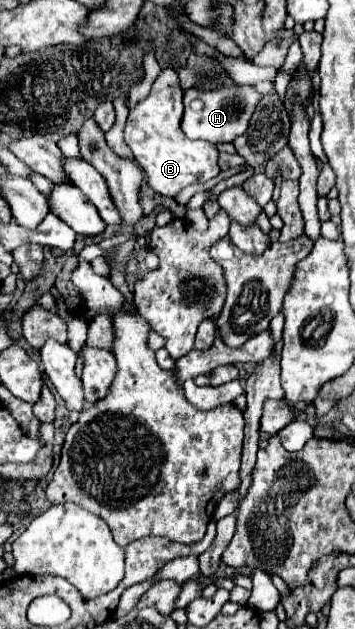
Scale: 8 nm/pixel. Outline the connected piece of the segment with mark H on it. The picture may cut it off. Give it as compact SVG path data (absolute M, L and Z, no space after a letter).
M224 86L218 90L188 90L184 94L184 118L182 130L192 140L206 140L212 144L234 142L248 128L254 108L262 100L262 94L254 86Z

